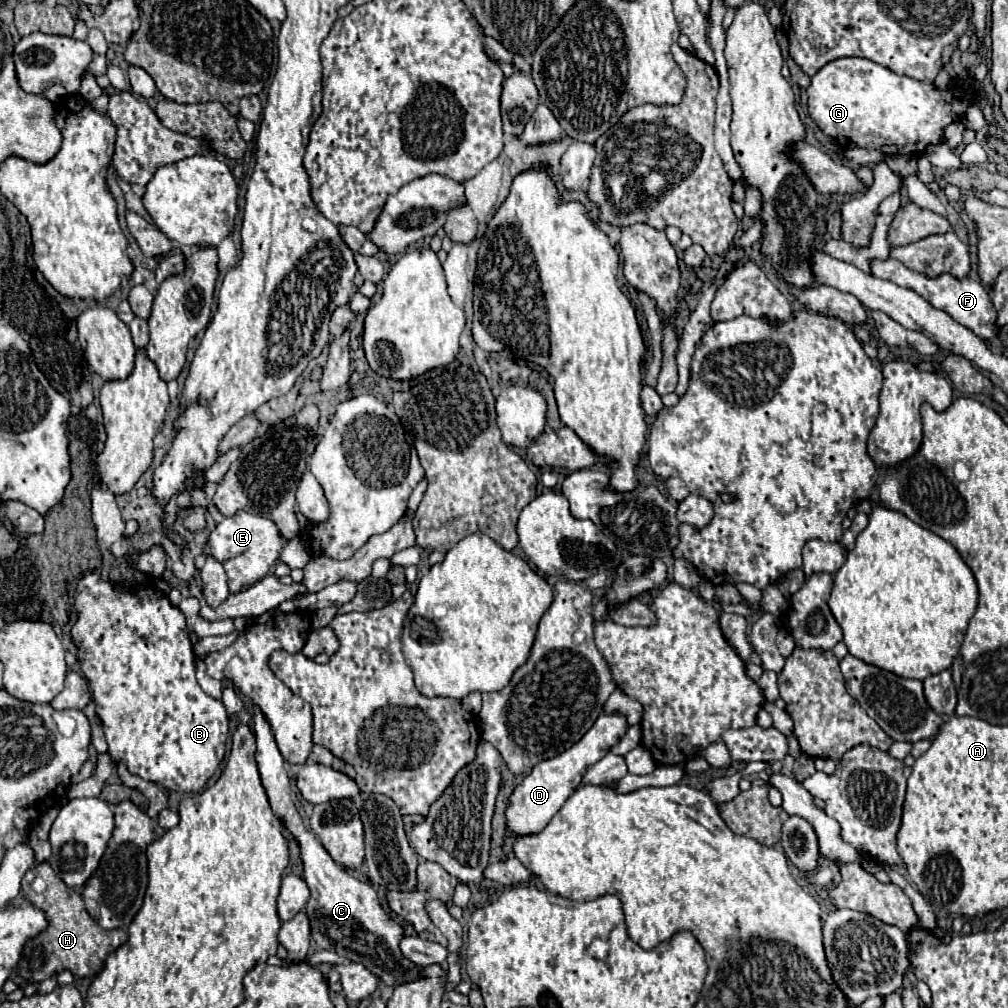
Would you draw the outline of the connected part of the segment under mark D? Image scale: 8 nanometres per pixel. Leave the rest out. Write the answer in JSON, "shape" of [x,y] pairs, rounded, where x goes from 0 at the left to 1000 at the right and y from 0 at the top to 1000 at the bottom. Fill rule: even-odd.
{"shape":[[[594,709],[594,713],[588,717],[588,721],[576,731],[574,737],[570,737],[566,743],[555,747],[549,753],[535,755],[529,765],[519,771],[515,779],[511,779],[505,801],[501,803],[501,814],[503,824],[507,828],[529,828],[543,820],[547,811],[557,803],[557,799],[563,795],[563,791],[568,787],[568,783],[576,777],[576,771],[580,769],[582,761],[590,759],[594,753],[602,749],[602,745],[620,729],[622,715],[614,709]]]}

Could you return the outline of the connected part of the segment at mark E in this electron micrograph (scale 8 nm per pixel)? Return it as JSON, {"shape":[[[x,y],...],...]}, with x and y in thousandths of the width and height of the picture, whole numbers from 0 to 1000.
{"shape":[[[235,507],[231,513],[221,515],[207,531],[207,549],[223,563],[229,588],[237,588],[245,580],[261,574],[277,555],[281,541],[283,535],[277,531],[277,525],[273,523],[273,519],[269,519],[269,515],[245,507]]]}

